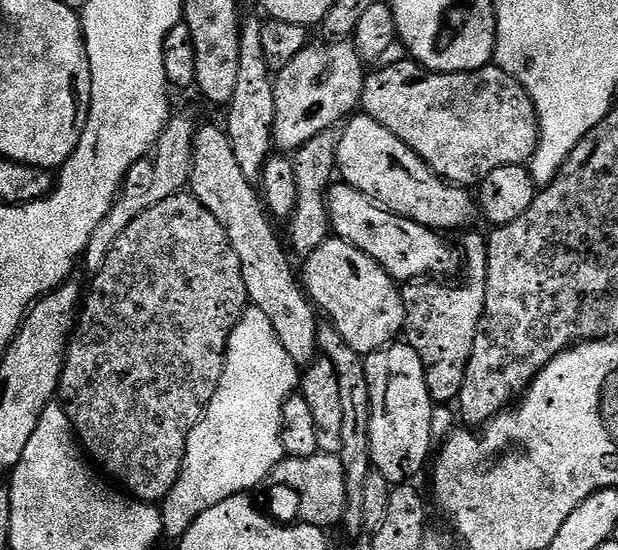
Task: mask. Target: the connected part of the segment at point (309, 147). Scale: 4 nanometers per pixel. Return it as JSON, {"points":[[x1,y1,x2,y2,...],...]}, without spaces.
{"points":[[329,131,319,133,314,139,310,139,300,149,295,150,294,164,296,167,296,178,298,179,298,203,296,210,292,212,287,222,288,233,292,236,290,249,300,259,307,259,323,241,329,240,330,222,328,219,328,191,333,184,336,167,336,142,338,140,335,132]]}

